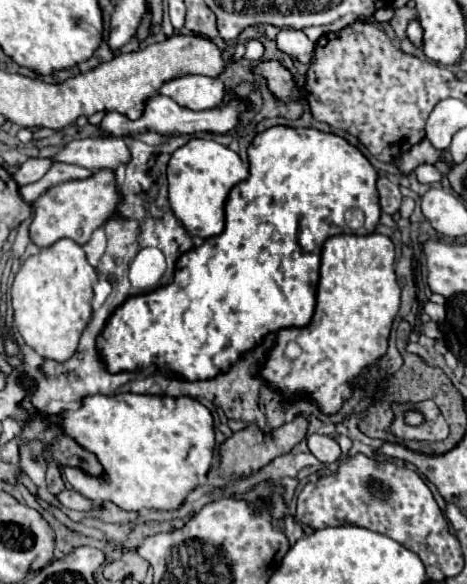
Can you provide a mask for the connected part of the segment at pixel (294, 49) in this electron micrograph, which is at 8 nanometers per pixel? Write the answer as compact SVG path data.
M281 29L275 37L275 43L277 47L291 55L293 59L299 59L301 63L309 65L311 59L313 59L313 49L315 49L315 43L307 39L307 35L303 31L297 31L297 29Z

